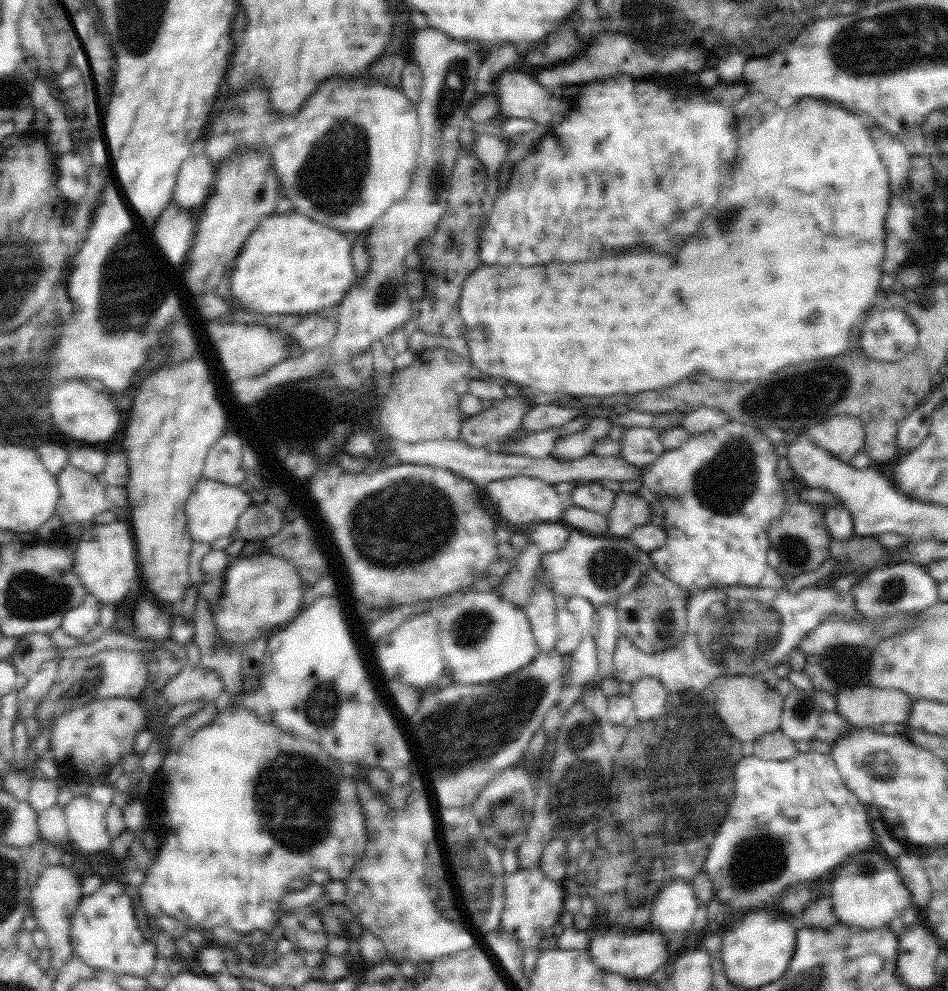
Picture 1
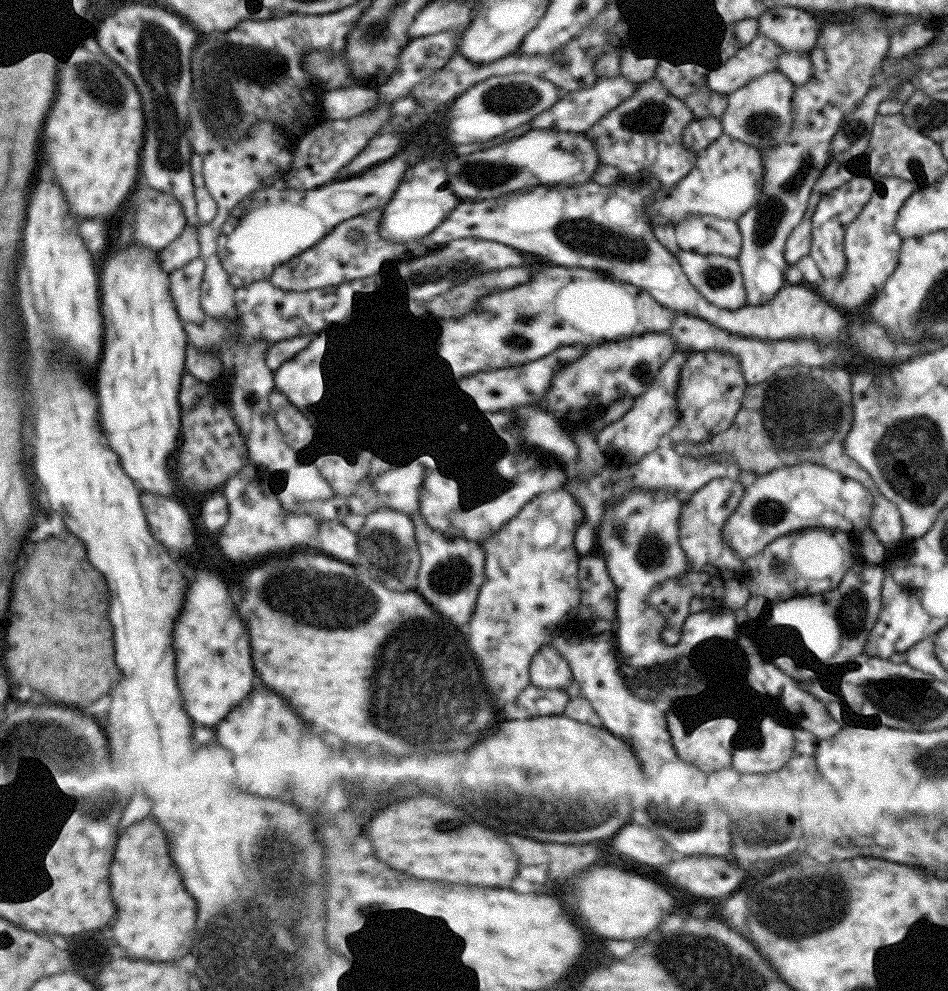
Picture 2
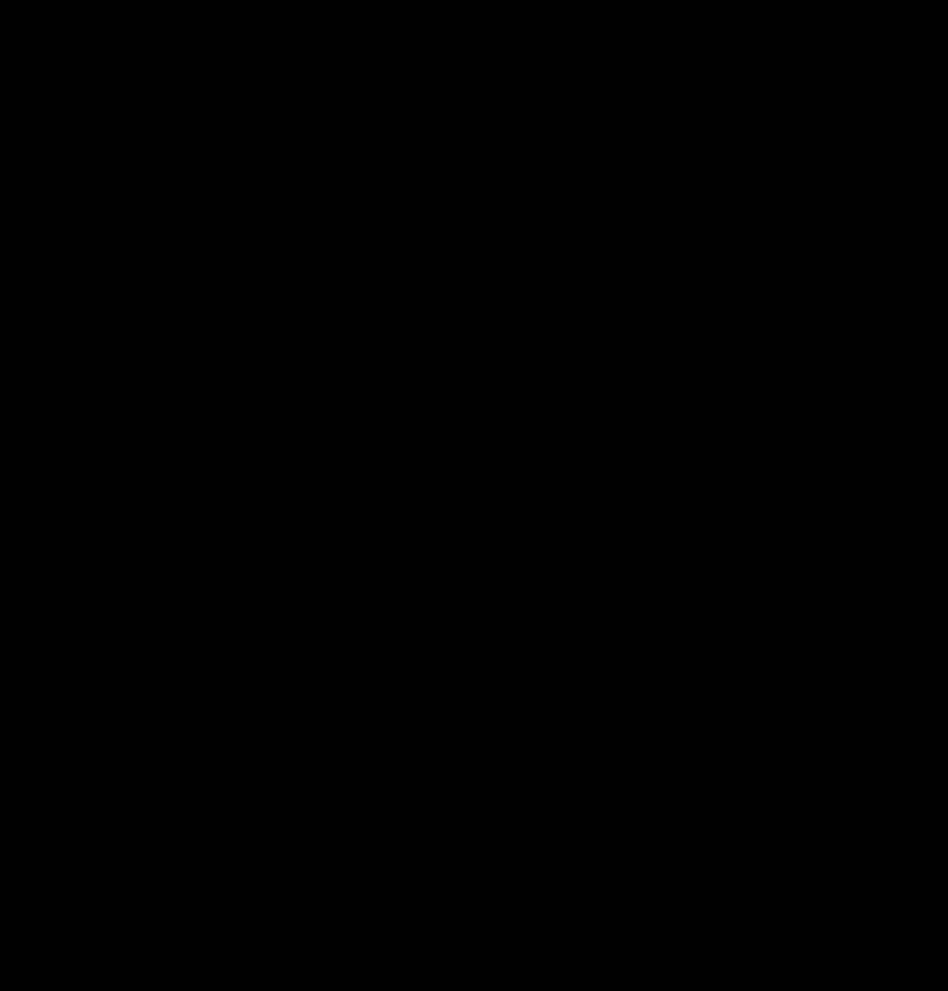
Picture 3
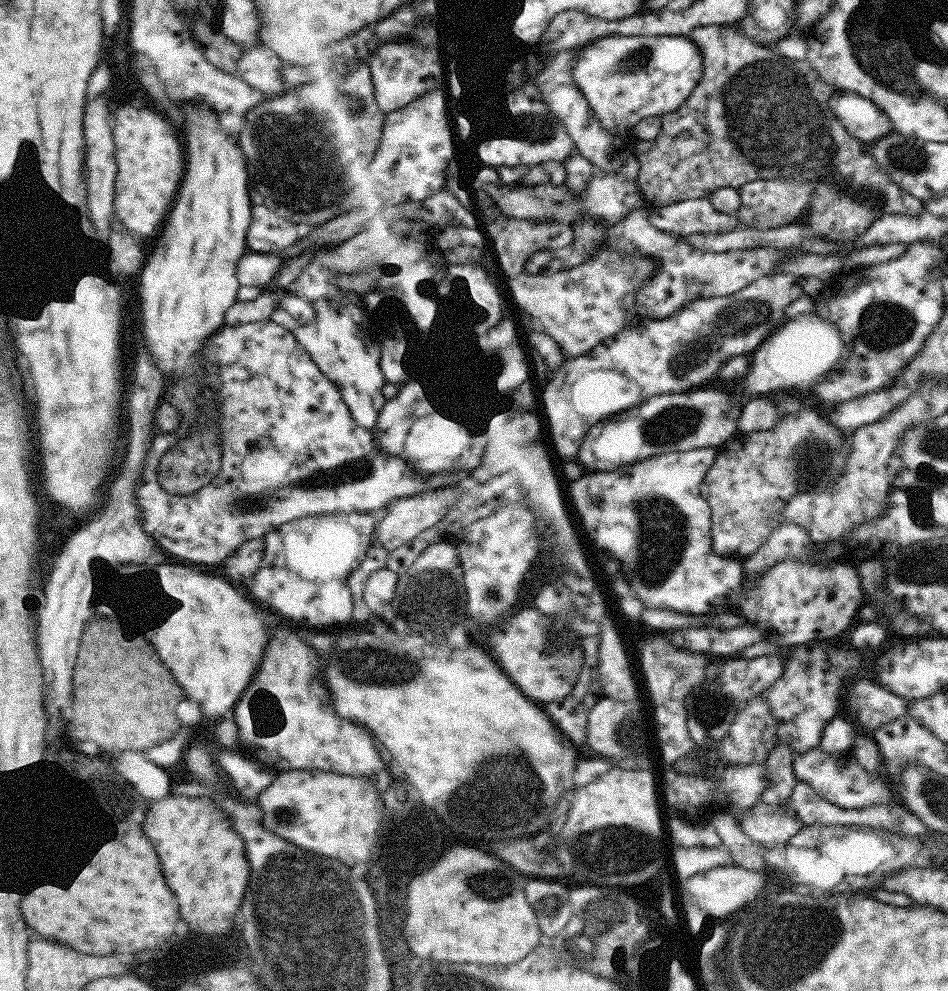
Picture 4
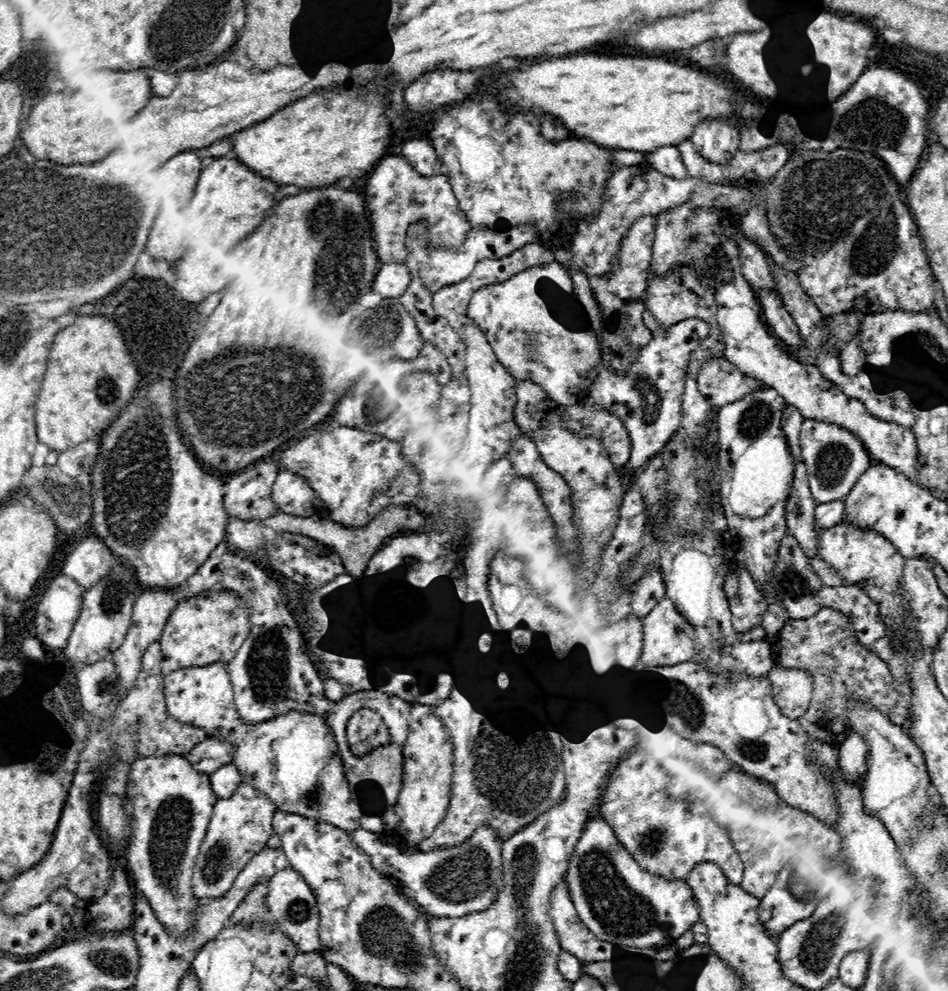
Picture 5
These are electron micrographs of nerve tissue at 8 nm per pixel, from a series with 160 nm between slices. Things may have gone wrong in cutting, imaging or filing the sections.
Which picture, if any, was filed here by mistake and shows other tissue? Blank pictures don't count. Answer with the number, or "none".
1

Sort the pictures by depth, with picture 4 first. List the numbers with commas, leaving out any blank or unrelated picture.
4, 5, 2

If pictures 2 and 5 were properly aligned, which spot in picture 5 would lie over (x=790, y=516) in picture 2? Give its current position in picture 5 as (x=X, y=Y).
(x=418, y=751)

